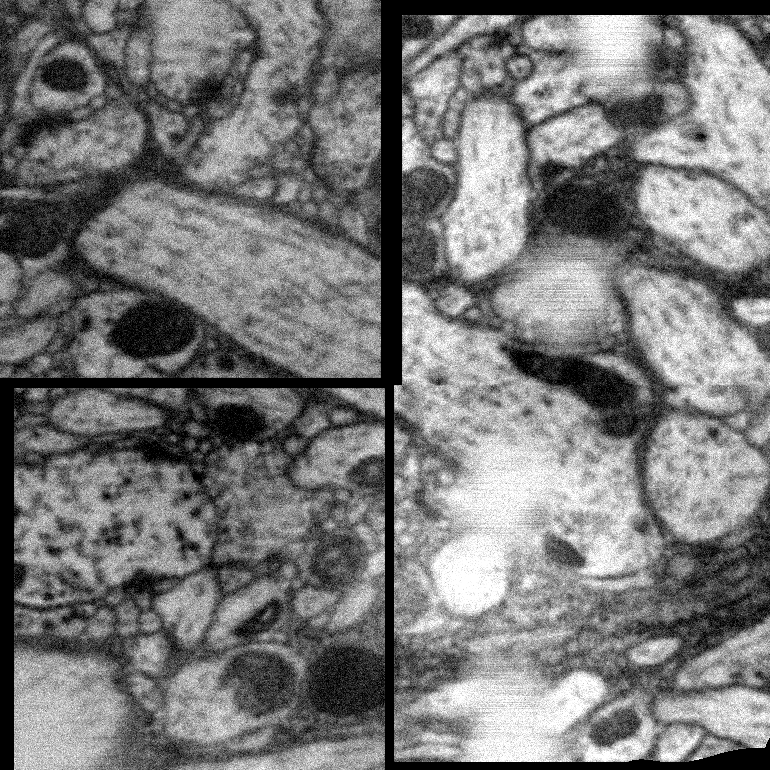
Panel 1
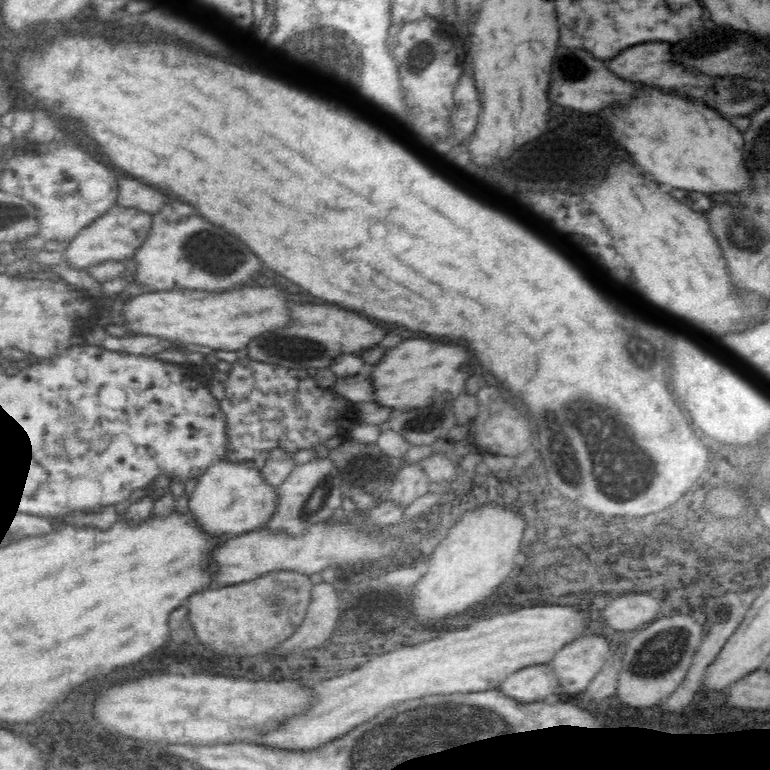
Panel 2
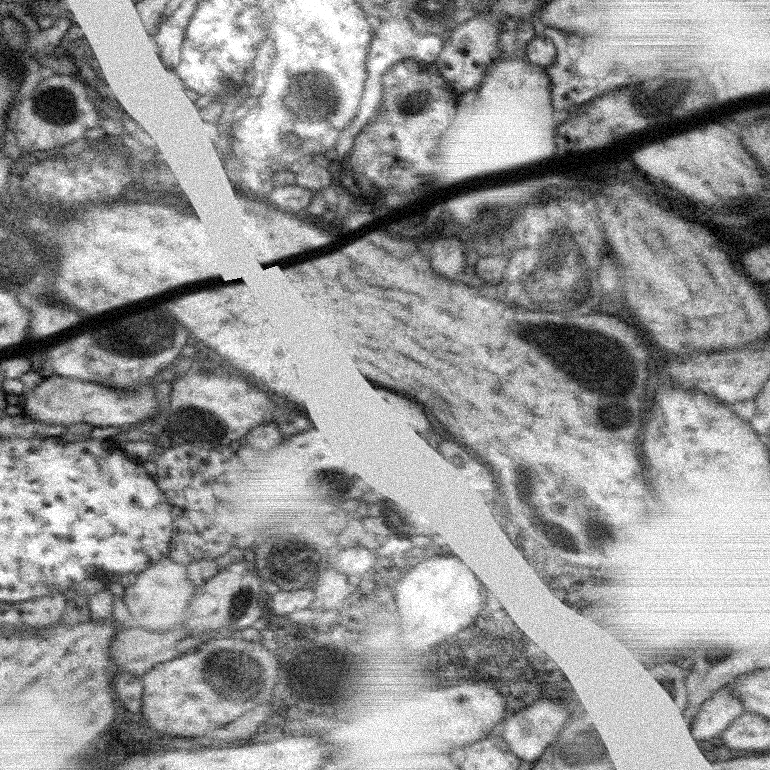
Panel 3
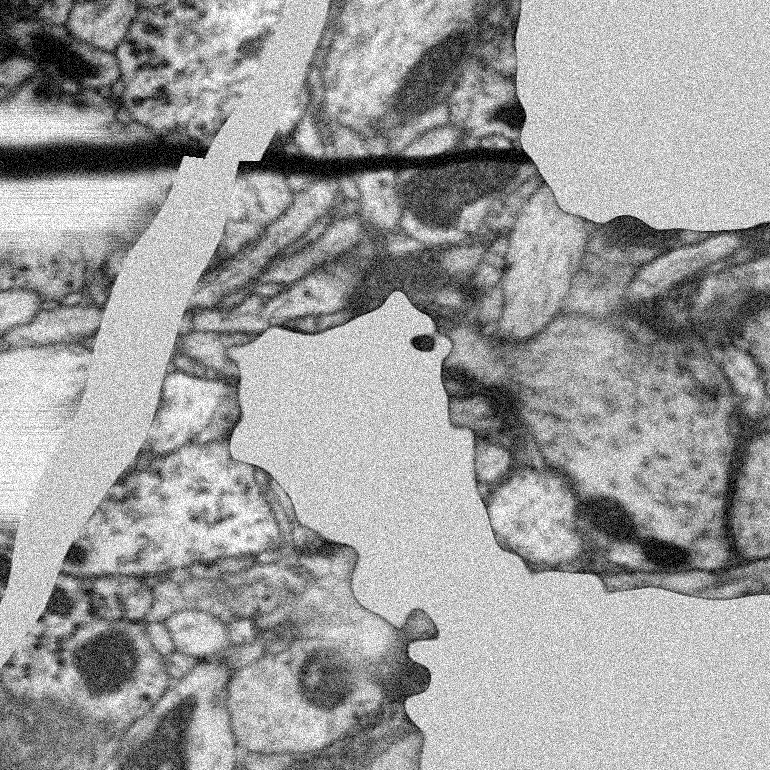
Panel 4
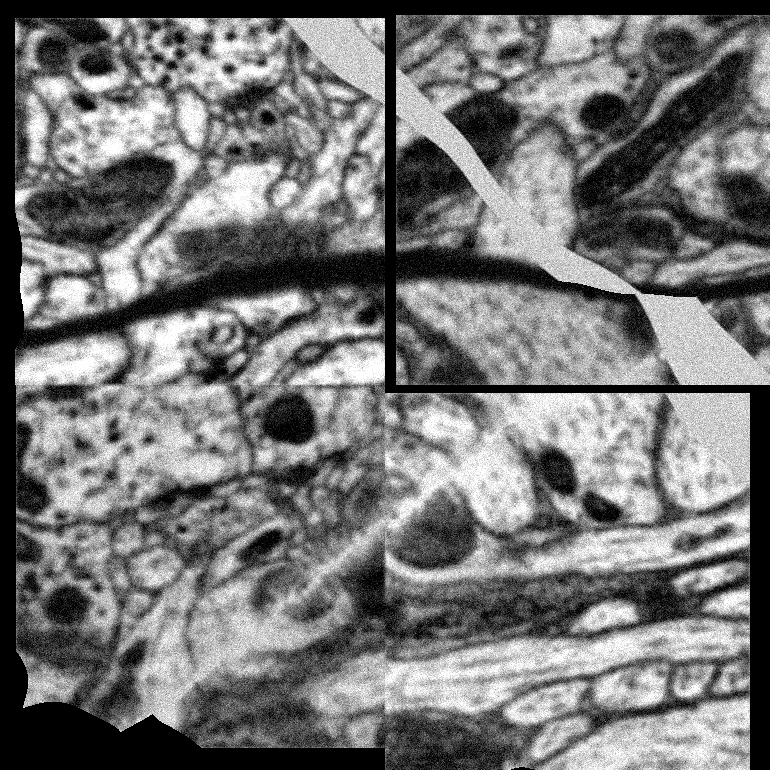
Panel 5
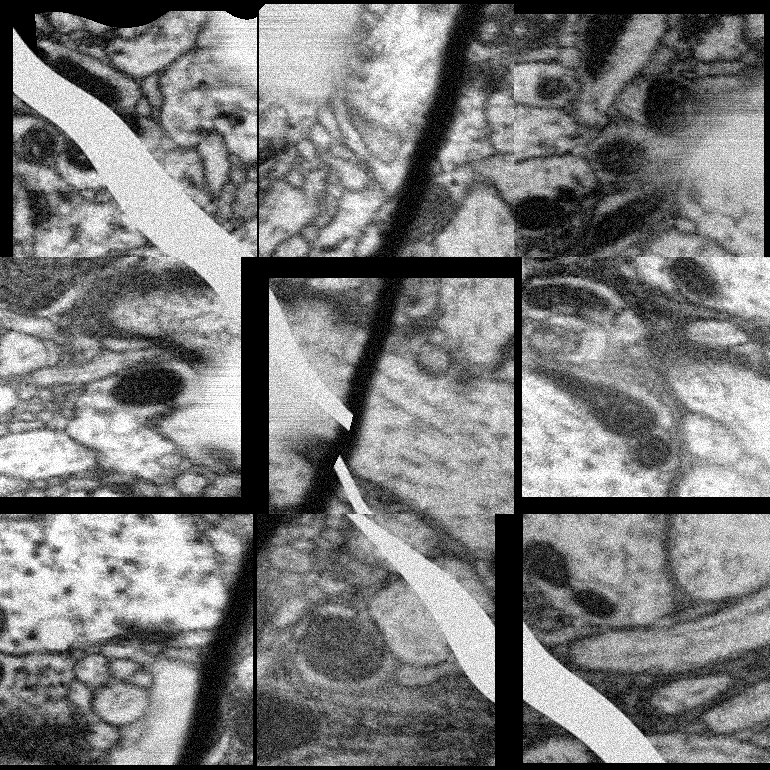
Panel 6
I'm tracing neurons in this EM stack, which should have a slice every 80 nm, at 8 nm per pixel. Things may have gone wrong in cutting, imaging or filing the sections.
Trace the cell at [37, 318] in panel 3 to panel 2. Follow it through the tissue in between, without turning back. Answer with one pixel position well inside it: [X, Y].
[130, 194]

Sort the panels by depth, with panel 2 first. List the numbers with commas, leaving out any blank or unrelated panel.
2, 3, 1, 6, 5, 4

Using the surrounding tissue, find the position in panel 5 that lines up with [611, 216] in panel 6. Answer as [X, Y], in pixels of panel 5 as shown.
[676, 105]

